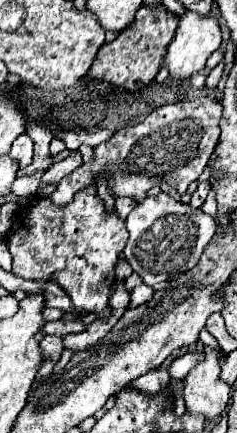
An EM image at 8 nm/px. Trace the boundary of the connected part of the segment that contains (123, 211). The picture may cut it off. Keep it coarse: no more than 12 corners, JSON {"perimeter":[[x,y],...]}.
{"perimeter":[[118,196],[116,212],[126,218],[136,206],[134,198]]}

